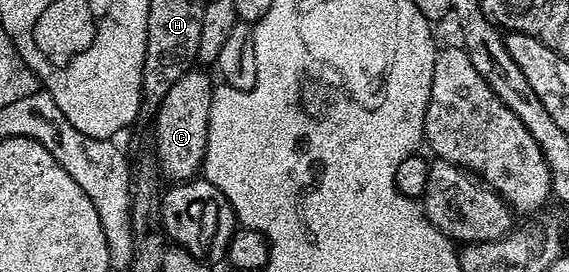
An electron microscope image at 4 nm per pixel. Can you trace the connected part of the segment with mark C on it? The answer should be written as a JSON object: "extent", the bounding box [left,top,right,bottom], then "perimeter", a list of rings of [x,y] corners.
{"extent":[155,70,215,182],"perimeter":[[[190,70],[182,74],[171,90],[161,100],[155,119],[157,126],[157,166],[169,182],[184,182],[194,179],[202,171],[209,133],[209,107],[215,81],[205,72]]]}

